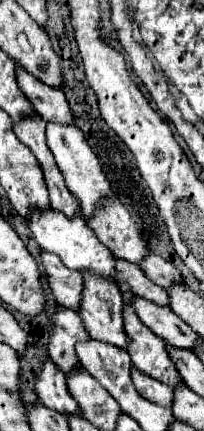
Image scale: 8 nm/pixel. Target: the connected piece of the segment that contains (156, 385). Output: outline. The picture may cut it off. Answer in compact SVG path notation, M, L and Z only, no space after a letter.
M135 366L131 368L131 378L133 378L133 384L135 384L137 392L139 392L145 400L155 402L155 404L159 404L159 406L171 406L171 398L173 398L171 386L167 386L167 384L155 380L155 378L151 378L151 376L147 376L147 374L143 374L141 370L135 370Z

